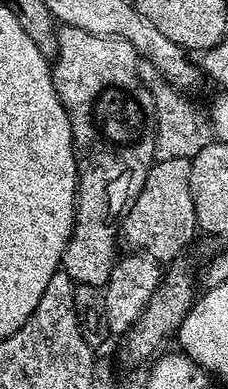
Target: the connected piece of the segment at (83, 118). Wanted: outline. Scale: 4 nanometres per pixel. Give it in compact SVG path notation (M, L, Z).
M62 25L58 29L57 52L51 62L53 87L69 117L71 136L73 137L73 155L77 157L77 211L73 217L73 231L69 237L69 243L61 257L60 269L77 284L103 288L109 282L113 265L116 264L119 257L119 251L117 251L117 242L119 246L119 227L129 207L133 205L133 202L139 196L139 192L147 180L147 172L153 167L155 161L153 157L153 153L155 152L155 136L157 135L155 104L153 103L151 92L141 82L141 70L139 69L139 65L137 66L137 62L139 63L137 50L127 40L123 40L122 38L104 38L98 34L83 32L74 26Z

